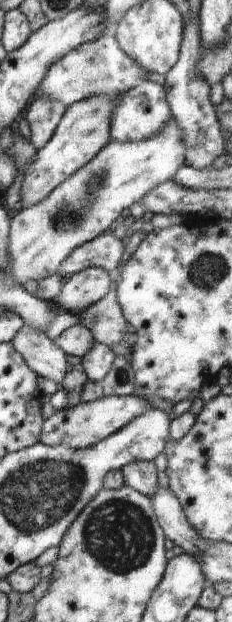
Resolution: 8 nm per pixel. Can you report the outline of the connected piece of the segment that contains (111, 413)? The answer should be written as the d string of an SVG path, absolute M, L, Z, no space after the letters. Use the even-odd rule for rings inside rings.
M138 395L103 396L101 399L87 403L78 403L74 406L67 406L47 418L41 428L39 442L45 445L66 445L73 449L83 449L108 438L111 434L118 432L134 418L144 414L152 406L144 397Z

